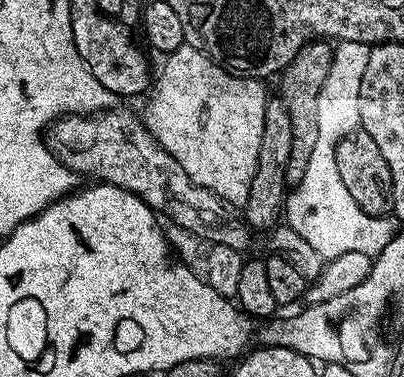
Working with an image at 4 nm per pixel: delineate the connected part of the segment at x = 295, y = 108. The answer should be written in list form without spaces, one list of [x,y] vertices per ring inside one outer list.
[[[321,38],[316,39],[314,42],[308,42],[308,44],[300,50],[297,55],[293,58],[293,62],[289,62],[289,66],[283,69],[281,75],[278,77],[279,80],[279,92],[277,92],[278,99],[283,101],[283,105],[285,106],[285,110],[289,112],[289,123],[293,126],[293,147],[289,153],[289,166],[285,166],[285,178],[287,179],[288,185],[296,186],[301,182],[301,178],[305,175],[305,168],[309,165],[309,158],[313,155],[313,150],[316,149],[316,145],[318,142],[318,95],[321,94],[321,88],[325,85],[326,75],[329,74],[329,68],[331,64],[331,60],[325,60],[325,56],[323,56],[323,60],[321,60],[321,48],[326,48],[327,46],[321,46]]]

